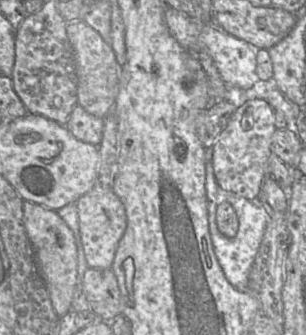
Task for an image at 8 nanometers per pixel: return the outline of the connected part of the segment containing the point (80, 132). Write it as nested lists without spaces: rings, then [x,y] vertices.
[[[76,104],[65,126],[75,138],[98,146],[103,137],[104,118],[96,117]]]

